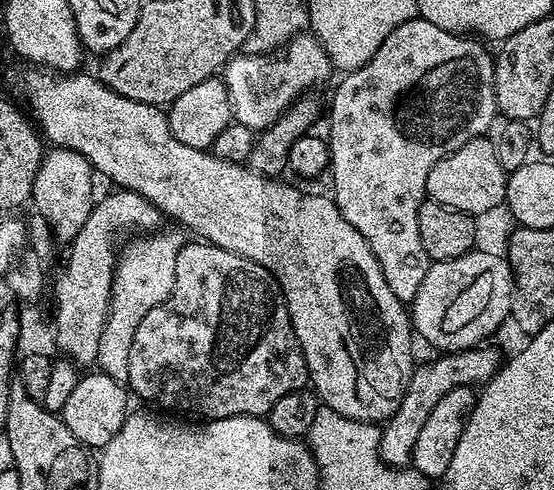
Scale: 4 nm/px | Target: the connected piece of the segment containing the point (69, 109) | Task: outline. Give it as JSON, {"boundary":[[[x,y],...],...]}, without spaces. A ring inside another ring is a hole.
{"boundary":[[[31,68],[28,71],[28,74],[23,78],[23,86],[27,89],[27,102],[31,105],[32,112],[35,113],[36,119],[34,118],[34,121],[37,123],[42,137],[52,147],[72,149],[73,152],[80,153],[100,175],[103,173],[109,181],[116,182],[114,184],[116,187],[132,190],[141,196],[145,196],[145,200],[149,200],[158,208],[160,215],[167,217],[168,214],[173,221],[180,222],[180,224],[175,224],[180,227],[188,226],[195,233],[192,235],[211,243],[212,246],[220,246],[229,252],[240,254],[257,264],[261,264],[261,268],[265,268],[275,277],[275,282],[278,284],[284,300],[287,301],[287,311],[291,317],[293,332],[297,336],[297,340],[301,344],[301,352],[305,356],[310,385],[324,407],[340,413],[341,416],[351,417],[353,420],[376,424],[386,422],[388,418],[393,416],[393,412],[397,412],[397,404],[401,404],[401,396],[405,396],[405,388],[409,388],[411,374],[417,365],[417,359],[411,355],[413,323],[409,317],[409,310],[404,302],[397,300],[397,296],[393,296],[389,284],[385,284],[385,276],[381,272],[379,261],[376,260],[374,252],[369,248],[365,236],[361,236],[361,232],[357,232],[357,228],[353,228],[353,224],[349,224],[349,220],[345,220],[345,216],[341,216],[341,212],[335,207],[334,201],[330,197],[322,198],[319,194],[306,194],[305,191],[298,190],[297,187],[283,182],[284,180],[267,178],[263,174],[253,172],[246,164],[226,162],[206,150],[189,148],[189,144],[181,144],[181,140],[177,140],[171,134],[166,113],[160,107],[141,104],[137,100],[129,100],[125,96],[113,92],[107,85],[100,82],[94,73],[61,74],[48,72],[42,68]]]}

